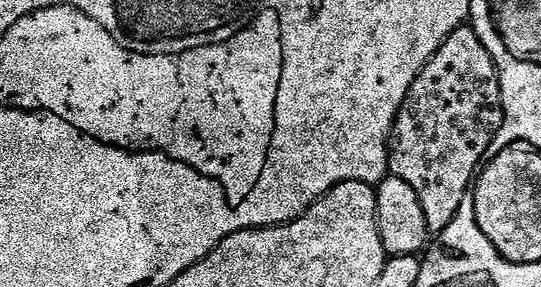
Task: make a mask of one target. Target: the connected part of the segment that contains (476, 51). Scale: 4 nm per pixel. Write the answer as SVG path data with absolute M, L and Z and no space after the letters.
M469 24L460 26L442 46L432 55L432 59L420 71L412 83L404 103L394 120L394 129L390 132L390 173L404 179L412 191L420 198L420 207L424 207L424 219L428 219L431 234L442 233L456 219L460 203L464 203L475 176L486 160L486 152L501 131L506 118L502 109L502 88L498 78L498 68L488 55L480 35Z

